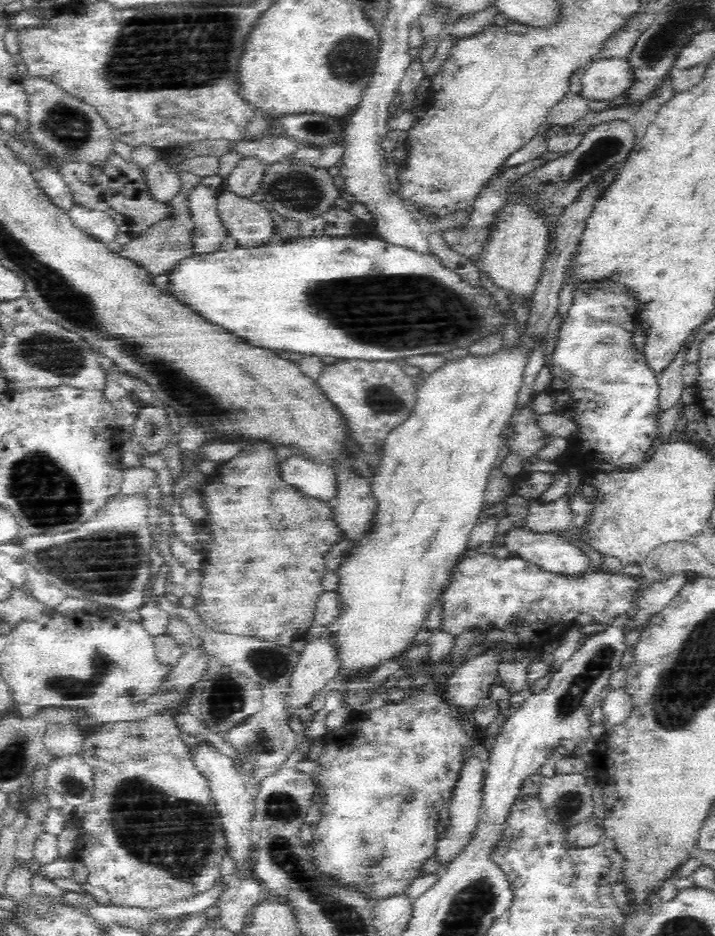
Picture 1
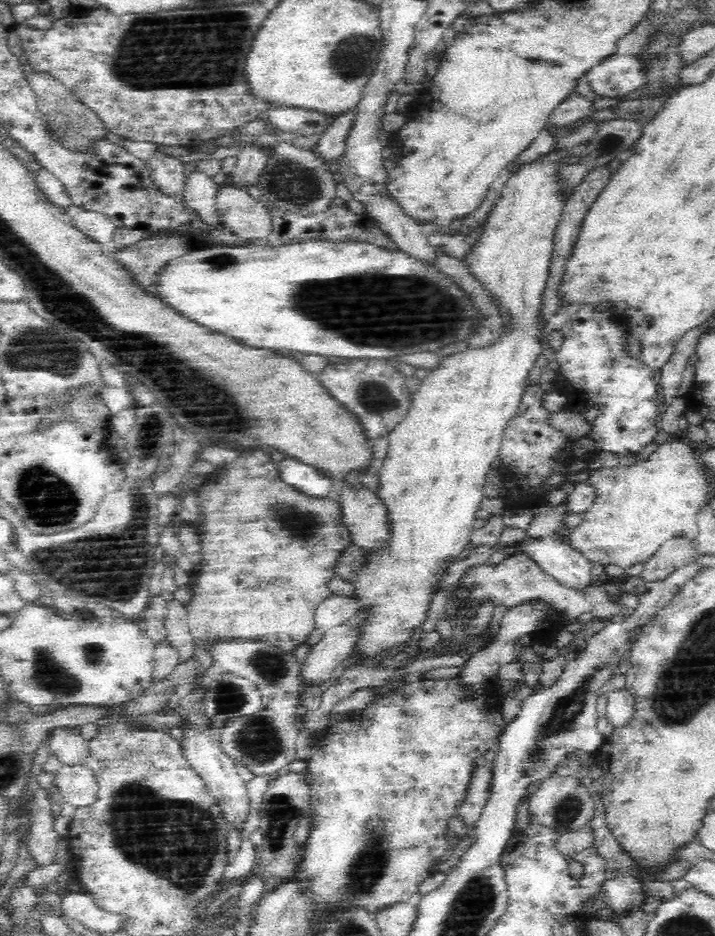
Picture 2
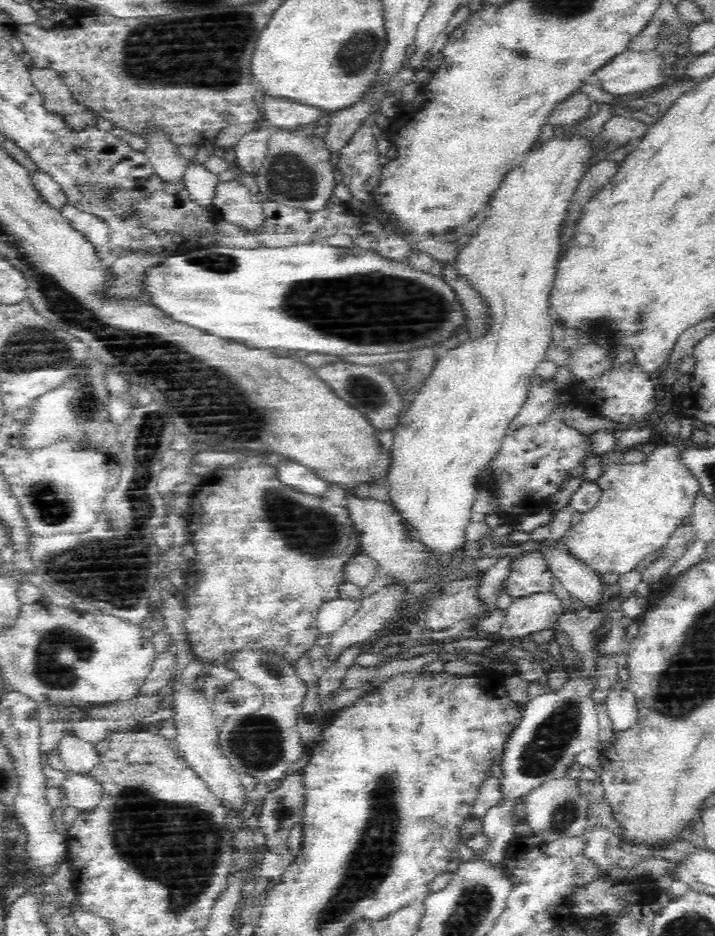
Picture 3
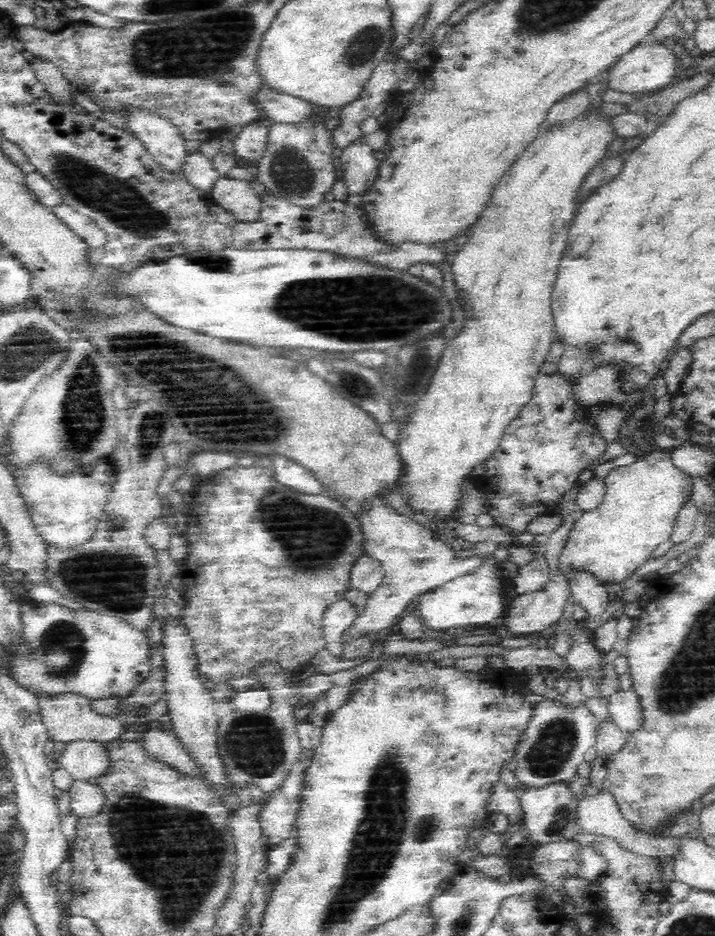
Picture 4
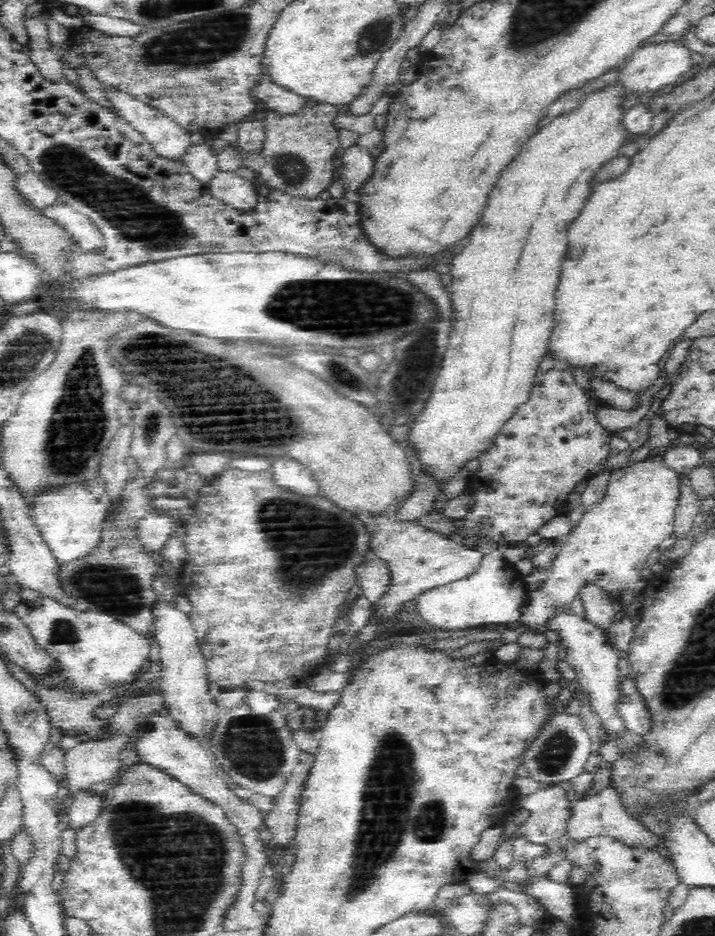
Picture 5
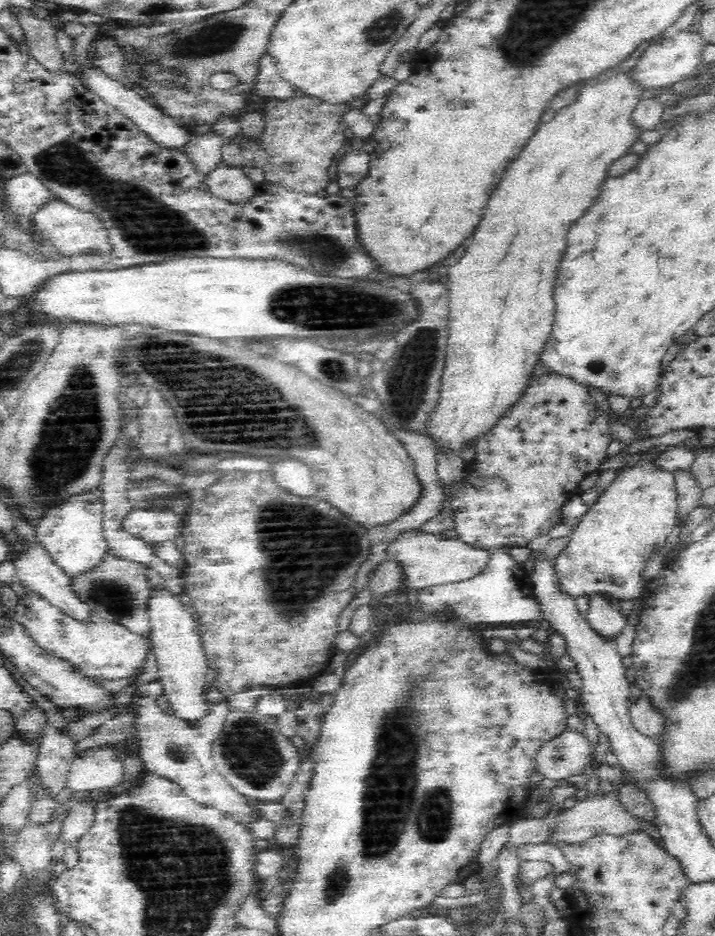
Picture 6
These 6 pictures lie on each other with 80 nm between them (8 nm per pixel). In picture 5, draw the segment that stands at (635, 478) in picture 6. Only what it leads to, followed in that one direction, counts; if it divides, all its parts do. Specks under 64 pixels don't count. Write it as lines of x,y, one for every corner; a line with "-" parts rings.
655,452
649,455
645,460
637,463
624,464
623,467
618,469
611,469
609,474
609,484
606,492
606,496
602,498
600,504
596,504
594,508
589,508
584,512
583,517
574,525
572,531
568,536
566,536
562,542
558,545
556,556
551,564
551,569
549,571
549,577
546,582
543,582
543,586
538,591
526,592
526,602
524,602
524,608
522,608
522,614
518,618
517,622
520,624
520,629
523,631
537,631
542,632
542,630
547,627
548,622
555,617
560,615
562,610
569,607
571,602
578,597
578,592
580,588
584,586
584,583
596,583
601,588
604,588
608,594
615,600
619,601
623,592
625,590
632,590
638,594
642,594
643,588
647,581
647,569
649,564
653,561
655,555
658,551
658,546
662,544
663,540
673,536
673,522
675,517
676,508
678,506
678,500
680,500
680,486
682,485
682,480
680,478
681,474
678,471
672,469
672,467
664,463
664,458
657,455

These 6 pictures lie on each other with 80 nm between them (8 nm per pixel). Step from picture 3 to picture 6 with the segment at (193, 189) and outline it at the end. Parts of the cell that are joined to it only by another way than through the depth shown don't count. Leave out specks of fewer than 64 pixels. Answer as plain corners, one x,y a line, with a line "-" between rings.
209,131
202,136
193,136
183,149
193,164
196,173
202,178
208,177
218,168
222,160
223,137

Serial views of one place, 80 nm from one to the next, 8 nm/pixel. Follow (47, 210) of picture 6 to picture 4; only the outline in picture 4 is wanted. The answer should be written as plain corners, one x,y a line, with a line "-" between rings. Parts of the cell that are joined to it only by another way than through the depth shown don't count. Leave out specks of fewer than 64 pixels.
64,202
50,207
50,210
54,211
54,214
57,214
71,229
74,229
90,248
105,247
107,244
106,231
98,227
89,216
74,211

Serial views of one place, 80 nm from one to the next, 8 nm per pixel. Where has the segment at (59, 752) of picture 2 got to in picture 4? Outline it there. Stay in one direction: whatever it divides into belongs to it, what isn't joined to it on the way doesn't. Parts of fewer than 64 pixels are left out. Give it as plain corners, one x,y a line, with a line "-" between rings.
72,740
66,744
57,762
73,779
93,780
109,765
104,745
90,740

